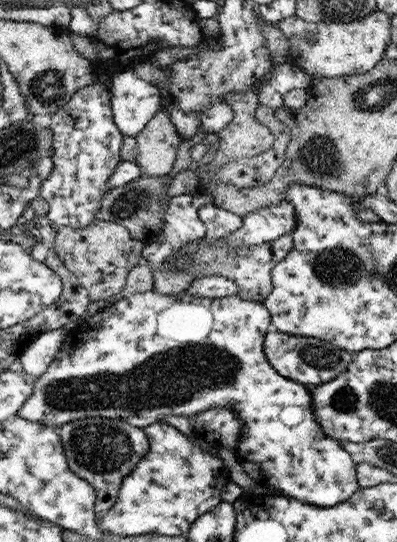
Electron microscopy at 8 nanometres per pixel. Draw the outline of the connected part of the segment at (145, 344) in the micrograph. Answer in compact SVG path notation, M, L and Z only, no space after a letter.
M155 290L136 292L112 303L81 323L79 327L66 333L49 368L35 381L33 394L23 403L16 416L56 429L74 422L74 420L90 417L122 419L135 427L146 428L155 425L169 415L191 417L191 415L203 413L204 410L213 409L215 406L233 407L235 415L239 415L239 419L243 420L243 438L235 453L243 470L255 483L282 492L286 497L311 503L313 506L330 507L349 501L361 489L358 482L357 464L354 462L353 456L342 447L341 442L327 436L318 426L317 416L314 415L311 388L279 374L269 361L265 353L264 342L271 322L270 311L267 310L264 303L243 299L238 295L223 298L195 298L194 295L188 294L186 291L182 291L181 294L163 294Z

